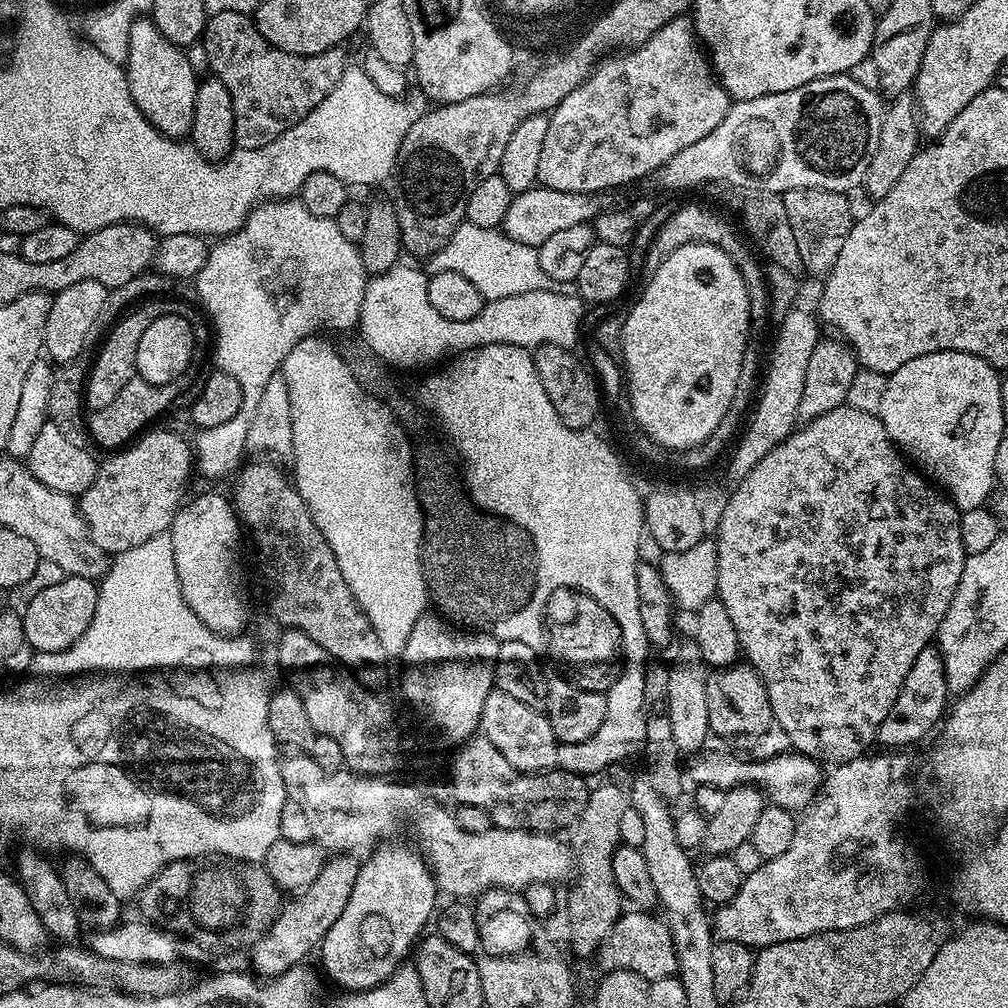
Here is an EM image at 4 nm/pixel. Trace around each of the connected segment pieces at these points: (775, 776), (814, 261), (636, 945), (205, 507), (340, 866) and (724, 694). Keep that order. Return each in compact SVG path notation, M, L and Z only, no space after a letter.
M707 748L697 751L689 759L693 760L686 764L686 772L689 777L692 775L693 785L721 787L720 776L724 776L725 785L750 784L759 788L771 803L789 810L803 810L812 803L816 790L822 783L821 765L809 756L801 756L795 750L786 751L776 757L766 757L765 760L755 758L743 760L732 752L719 752L716 748Z
M791 188L782 195L786 214L790 217L790 227L798 242L798 254L802 254L804 272L819 278L827 277L834 262L838 262L838 254L842 254L842 242L846 242L846 234L850 234L854 223L849 197L825 188Z
M625 911L616 919L608 937L600 943L598 957L600 956L601 969L604 972L634 970L634 974L642 974L642 978L649 982L677 975L678 958L674 950L674 938L667 923L651 911L629 911Z
M204 492L190 500L177 508L170 529L182 598L204 627L220 636L239 636L248 624L248 588L240 565L242 525L227 495Z
M332 854L327 857L318 873L318 878L306 886L292 901L285 903L274 918L270 930L262 934L257 944L252 945L251 971L260 978L280 976L286 970L303 965L308 955L315 953L324 941L325 934L338 922L350 894L354 891L354 882L358 882L358 870L361 861L352 854Z
M737 662L728 668L718 668L708 672L706 678L706 710L708 711L708 730L713 737L721 736L724 740L746 740L753 742L773 722L770 710L770 698L762 678L747 662Z

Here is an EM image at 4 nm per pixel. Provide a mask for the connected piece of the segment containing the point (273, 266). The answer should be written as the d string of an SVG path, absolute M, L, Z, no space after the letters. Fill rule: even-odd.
M277 198L256 205L238 231L219 237L209 247L206 266L202 266L200 273L194 277L194 285L200 295L199 303L214 329L215 367L230 374L230 378L242 386L244 401L230 422L222 422L222 426L213 428L201 428L195 433L194 464L199 475L201 472L205 478L212 479L217 472L231 468L232 464L241 467L241 461L245 459L243 456L246 456L250 420L266 382L285 367L284 359L297 351L295 348L303 342L304 336L325 329L324 320L328 320L332 312L340 312L340 304L362 300L360 276L364 272L359 247L342 238L335 219L327 220L310 214L299 198Z

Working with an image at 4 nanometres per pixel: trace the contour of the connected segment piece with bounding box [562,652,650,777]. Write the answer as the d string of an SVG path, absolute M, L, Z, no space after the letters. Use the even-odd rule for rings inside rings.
M622 652L622 672L624 676L617 675L614 683L608 687L606 693L606 716L598 730L584 742L577 744L565 744L562 748L562 768L565 772L575 772L577 776L587 777L588 772L600 772L607 764L612 764L615 760L620 760L627 754L632 744L643 745L646 734L646 718L644 717L642 682L644 681L644 666L650 652Z

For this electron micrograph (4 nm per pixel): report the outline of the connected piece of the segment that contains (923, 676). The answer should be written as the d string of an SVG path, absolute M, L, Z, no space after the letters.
M926 647L918 658L914 658L914 666L910 666L910 674L906 674L906 682L902 682L902 690L898 690L898 698L890 714L886 714L886 722L878 726L876 740L888 747L885 749L904 750L907 744L916 744L928 735L931 737L943 721L949 704L950 693L946 686L946 666L942 654L939 647Z

